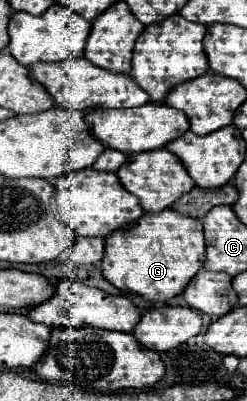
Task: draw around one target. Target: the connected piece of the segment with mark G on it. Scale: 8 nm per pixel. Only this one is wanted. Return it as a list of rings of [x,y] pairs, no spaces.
[[[173,209],[159,213],[145,213],[135,227],[119,229],[105,239],[103,277],[121,291],[137,293],[149,301],[167,301],[187,287],[191,277],[205,263],[203,225]]]

